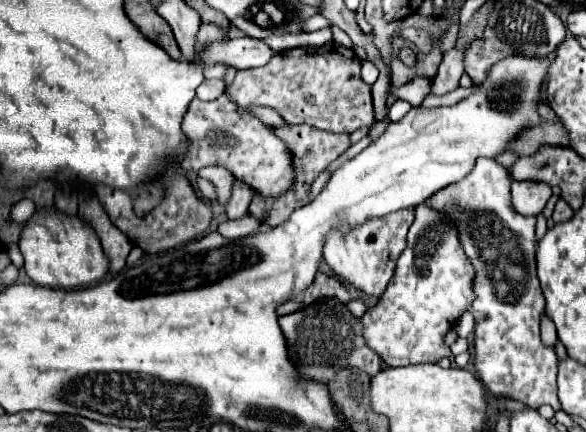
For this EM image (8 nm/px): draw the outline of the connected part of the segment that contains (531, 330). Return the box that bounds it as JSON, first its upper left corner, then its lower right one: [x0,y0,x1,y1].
[427,158,561,410]

